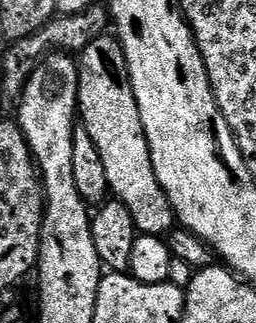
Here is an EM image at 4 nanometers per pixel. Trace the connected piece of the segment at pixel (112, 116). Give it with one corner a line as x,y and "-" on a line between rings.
103,34
81,52
79,65
79,110
81,126
93,137
93,145
101,153
105,165
105,177
109,177
110,194
133,217
135,229
141,235
166,236
176,226
177,220
171,210
171,202
163,186
157,181
151,150
141,125
141,113
133,97
129,69
123,47
118,38

